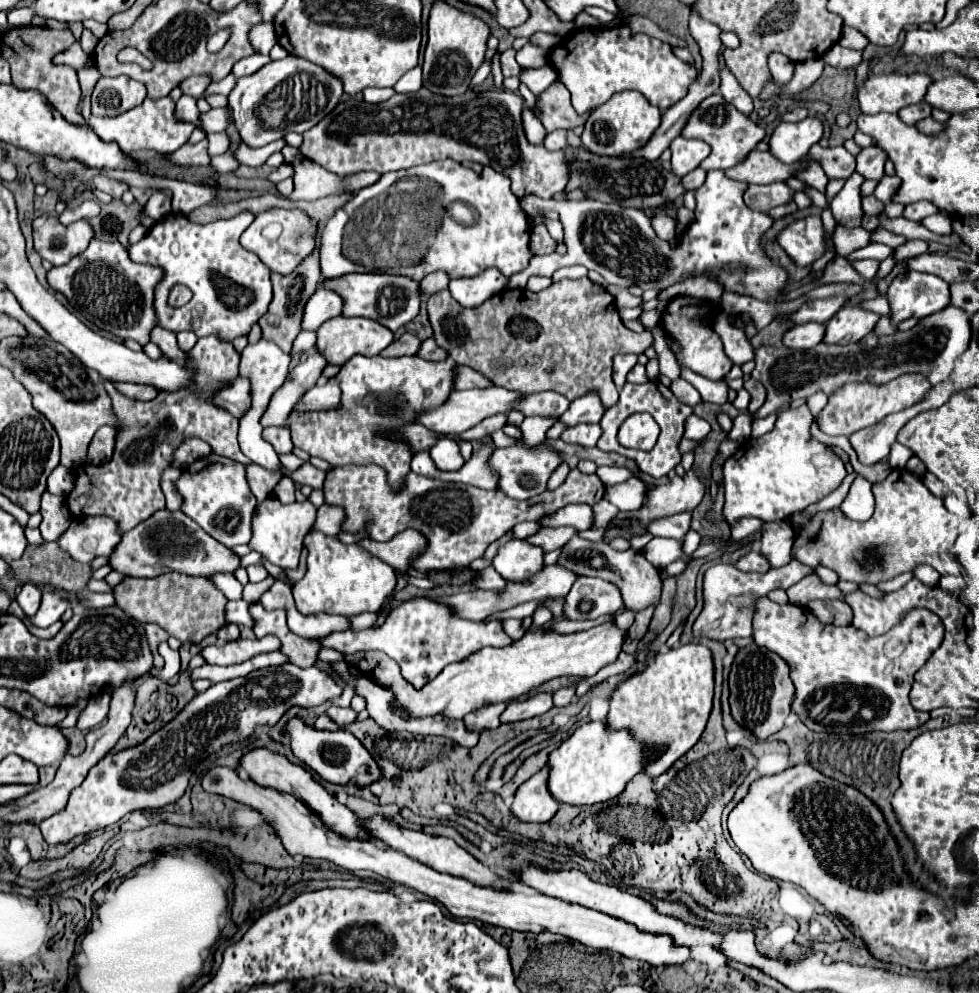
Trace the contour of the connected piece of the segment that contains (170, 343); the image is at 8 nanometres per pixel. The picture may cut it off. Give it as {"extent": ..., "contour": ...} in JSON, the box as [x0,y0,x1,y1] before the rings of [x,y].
{"extent":[152,327,188,363],"contour":[[[156,327],[152,331],[152,341],[160,345],[160,349],[164,351],[164,355],[172,361],[178,361],[178,363],[184,363],[188,361],[188,353],[182,351],[178,347],[178,341],[176,341],[176,333],[170,333],[168,329],[162,329],[162,327]]]}

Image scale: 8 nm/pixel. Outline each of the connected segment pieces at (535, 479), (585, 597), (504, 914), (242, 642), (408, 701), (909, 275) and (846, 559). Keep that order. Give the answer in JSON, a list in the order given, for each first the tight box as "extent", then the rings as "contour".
[{"extent":[490,425,562,499],"contour":[[[506,425],[503,427],[503,432],[509,437],[518,439],[516,445],[512,447],[504,447],[504,449],[496,449],[492,459],[490,459],[490,465],[500,473],[500,489],[512,497],[512,499],[532,499],[540,493],[546,491],[546,485],[548,485],[548,479],[550,475],[558,469],[558,465],[562,465],[562,457],[560,453],[556,453],[556,449],[548,447],[548,445],[536,445],[536,447],[530,447],[530,445],[524,445],[520,441],[522,433],[518,427],[514,425]]]},{"extent":[576,577,624,619],"contour":[[[578,577],[576,579],[576,619],[598,619],[602,615],[614,615],[624,607],[624,601],[620,597],[620,589],[612,585],[610,581],[604,581],[600,577]]]},{"extent":[202,767,690,967],"contour":[[[212,767],[208,773],[202,775],[202,787],[208,793],[216,793],[228,799],[234,799],[236,803],[248,805],[254,811],[258,811],[272,827],[274,833],[278,835],[280,843],[290,855],[302,855],[302,857],[312,857],[312,859],[326,859],[342,869],[348,871],[372,871],[388,881],[406,885],[414,891],[420,891],[440,903],[460,919],[480,919],[490,925],[514,929],[514,931],[532,931],[532,933],[558,933],[568,939],[574,939],[586,947],[592,949],[606,949],[606,951],[618,951],[624,957],[646,961],[654,967],[660,965],[682,965],[688,957],[690,951],[686,947],[676,947],[674,941],[668,935],[648,935],[640,933],[638,929],[632,929],[632,925],[618,921],[616,917],[608,917],[600,911],[586,909],[580,905],[572,905],[554,897],[546,897],[540,893],[534,893],[532,889],[514,883],[508,889],[494,889],[494,887],[482,887],[476,885],[468,879],[454,877],[448,873],[438,873],[430,869],[424,863],[418,863],[410,857],[406,857],[400,851],[388,849],[386,845],[376,845],[372,839],[360,835],[356,839],[342,837],[340,833],[334,833],[324,825],[324,821],[302,801],[288,793],[280,793],[270,787],[262,787],[254,783],[252,779],[242,779],[234,769],[230,767]]]},{"extent":[202,635,280,665],"contour":[[[268,635],[262,639],[238,639],[238,641],[226,643],[224,647],[210,645],[202,651],[202,657],[212,665],[234,665],[234,663],[244,663],[258,653],[268,653],[278,649],[280,649],[280,639],[274,635]]]},{"extent":[346,621,628,719],"contour":[[[614,621],[592,627],[588,631],[578,633],[556,633],[556,631],[528,631],[516,645],[508,645],[504,649],[484,647],[466,661],[448,665],[436,679],[424,685],[422,691],[416,691],[410,683],[406,683],[400,675],[400,667],[388,655],[380,651],[362,651],[354,655],[346,655],[346,661],[354,665],[368,677],[376,677],[376,671],[388,675],[388,683],[382,683],[396,695],[396,703],[404,705],[404,711],[414,717],[426,715],[446,715],[452,719],[462,719],[466,713],[488,705],[488,703],[508,703],[526,695],[530,689],[560,677],[560,675],[576,675],[576,677],[592,677],[602,667],[614,663],[622,651],[624,641],[628,639],[628,631],[618,629]]]},{"extent":[888,271,951,323],"contour":[[[904,271],[890,283],[888,301],[892,307],[892,323],[900,323],[908,317],[924,319],[951,304],[950,286],[930,273]]]},{"extent":[792,469,958,583],"contour":[[[894,469],[886,481],[872,487],[876,497],[874,515],[864,521],[850,521],[838,509],[822,511],[810,523],[794,527],[796,541],[792,555],[808,567],[824,565],[838,573],[840,579],[854,583],[880,583],[904,571],[912,571],[920,563],[938,569],[940,575],[958,573],[958,563],[950,557],[956,531],[950,531],[952,515],[942,499],[932,495],[924,483],[906,469]]]}]

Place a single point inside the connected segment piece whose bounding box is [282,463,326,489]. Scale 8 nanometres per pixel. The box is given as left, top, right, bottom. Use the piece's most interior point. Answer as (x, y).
(314, 477)

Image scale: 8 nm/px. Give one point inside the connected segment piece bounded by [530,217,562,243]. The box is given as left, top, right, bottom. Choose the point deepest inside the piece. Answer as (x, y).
(554, 228)

